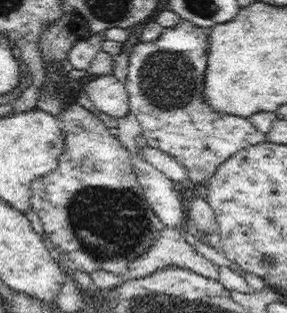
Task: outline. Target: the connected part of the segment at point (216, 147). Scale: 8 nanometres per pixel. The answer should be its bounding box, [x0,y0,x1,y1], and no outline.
[125,20,267,187]

